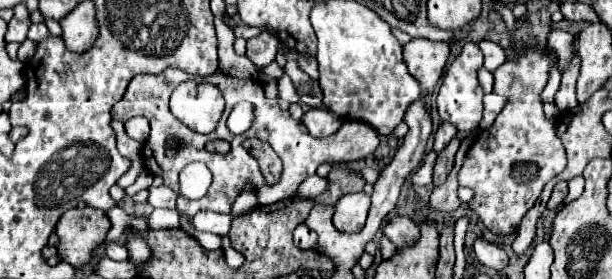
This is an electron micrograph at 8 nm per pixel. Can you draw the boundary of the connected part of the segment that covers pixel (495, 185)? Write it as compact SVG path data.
M531 48L493 72L493 92L509 96L507 106L497 116L493 128L479 132L459 170L459 184L475 192L469 208L479 216L483 226L497 236L511 236L517 230L529 206L537 202L543 186L567 164L565 150L555 134L555 122L545 116L539 98L547 84L547 70L547 54Z

